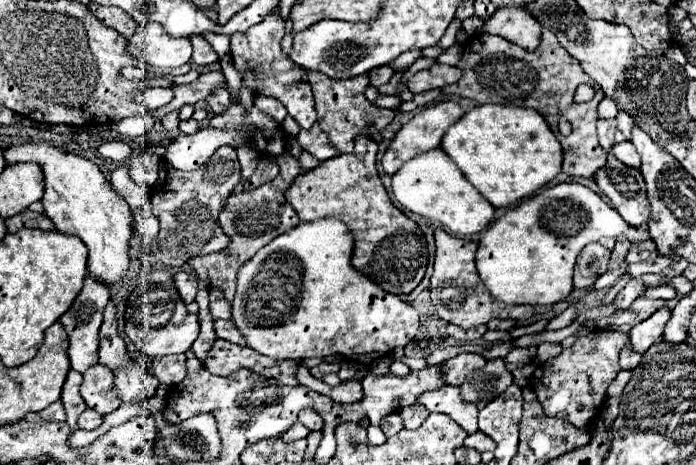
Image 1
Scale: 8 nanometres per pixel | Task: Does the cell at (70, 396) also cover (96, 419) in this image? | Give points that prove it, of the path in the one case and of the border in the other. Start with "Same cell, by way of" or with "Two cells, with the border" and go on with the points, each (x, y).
Two cells, with the border (80, 428), (78, 426), (79, 417), (81, 416), (81, 413), (84, 413), (88, 408)

